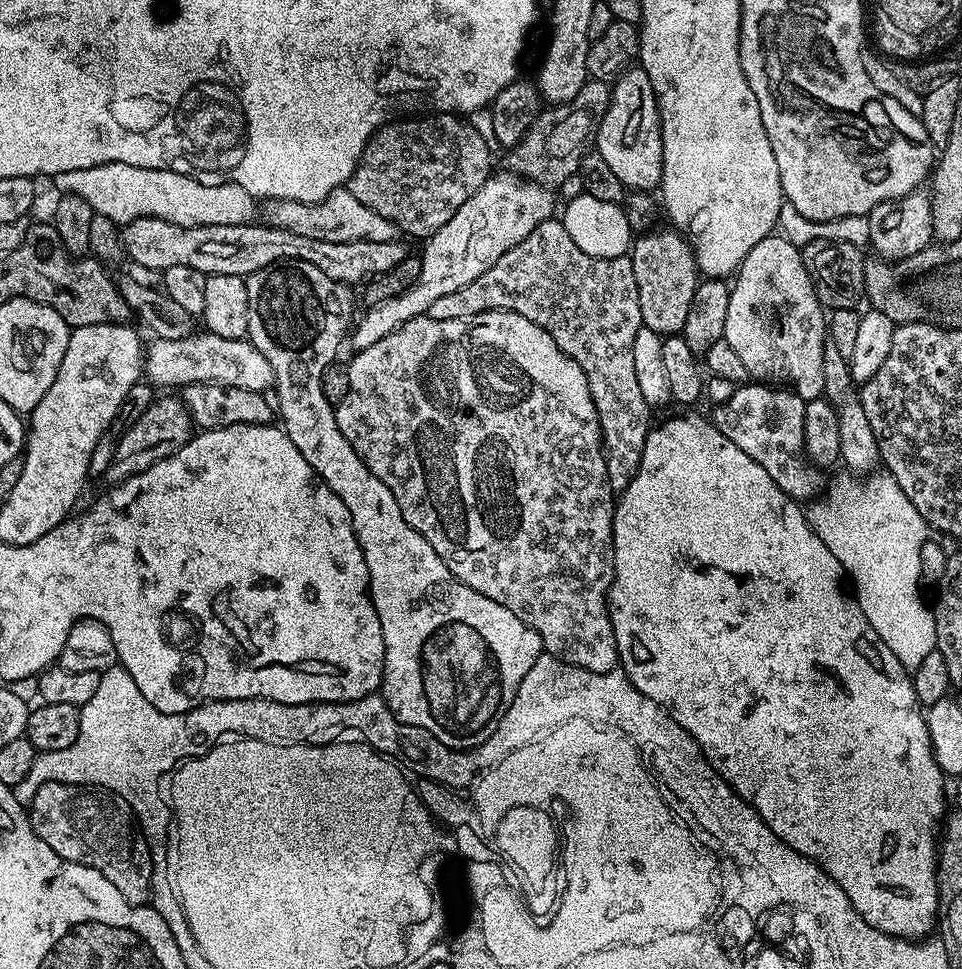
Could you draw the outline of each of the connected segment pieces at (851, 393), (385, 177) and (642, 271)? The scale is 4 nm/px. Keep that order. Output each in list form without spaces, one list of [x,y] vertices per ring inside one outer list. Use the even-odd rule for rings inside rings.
[[[830,342],[825,343],[822,354],[822,382],[827,403],[831,404],[838,414],[838,435],[842,441],[840,447],[842,464],[845,464],[848,467],[845,469],[852,474],[871,473],[875,469],[872,467],[881,463],[876,435],[874,430],[870,430],[866,410],[862,410],[860,394],[852,378],[852,365],[848,363],[848,357],[838,351],[838,346]]]
[[[450,112],[393,119],[379,128],[364,147],[362,158],[347,182],[348,192],[362,206],[370,206],[370,210],[382,214],[405,237],[433,236],[458,214],[458,206],[493,175],[489,141],[486,136],[484,141],[480,132],[483,131],[463,115]]]
[[[671,226],[657,227],[637,235],[630,249],[634,266],[634,282],[638,282],[638,306],[642,310],[643,327],[654,330],[662,337],[683,333],[686,314],[690,314],[690,302],[694,302],[694,290],[698,283],[696,254],[681,232]]]

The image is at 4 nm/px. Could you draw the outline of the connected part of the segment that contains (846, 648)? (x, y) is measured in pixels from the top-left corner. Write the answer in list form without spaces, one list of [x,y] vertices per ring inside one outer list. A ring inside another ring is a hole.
[[[688,410],[685,411],[688,412],[685,416],[674,417],[672,424],[658,425],[659,423],[657,423],[655,426],[649,427],[638,470],[632,481],[626,486],[626,490],[619,493],[618,499],[615,501],[614,578],[608,591],[608,617],[612,623],[614,642],[618,646],[618,654],[620,655],[619,667],[624,675],[630,678],[630,682],[639,692],[646,694],[654,702],[658,702],[658,706],[666,709],[674,718],[674,722],[678,722],[678,726],[682,726],[682,730],[686,730],[686,734],[692,736],[694,742],[698,742],[702,754],[708,759],[713,770],[760,815],[762,822],[766,822],[766,826],[770,830],[774,830],[778,839],[786,842],[786,846],[798,850],[798,854],[810,858],[827,876],[834,878],[834,882],[838,882],[838,886],[842,886],[842,890],[846,894],[846,898],[850,898],[854,910],[858,910],[858,914],[862,914],[862,918],[866,922],[870,922],[870,926],[874,926],[874,930],[882,930],[882,934],[890,934],[891,936],[902,936],[906,940],[917,941],[927,937],[931,933],[928,931],[931,928],[933,931],[937,927],[940,910],[940,891],[936,885],[936,862],[938,859],[938,829],[946,816],[946,807],[944,808],[946,777],[938,766],[936,755],[932,752],[928,722],[925,713],[921,711],[922,705],[914,694],[912,677],[902,666],[902,662],[898,662],[898,658],[894,658],[890,646],[886,646],[886,642],[882,642],[882,638],[878,638],[878,634],[874,634],[874,626],[870,626],[870,622],[866,622],[866,614],[862,614],[858,601],[849,593],[848,596],[844,593],[844,584],[846,588],[844,568],[838,562],[838,558],[834,558],[834,554],[830,554],[826,542],[822,542],[822,538],[818,538],[818,534],[814,534],[814,530],[808,524],[805,509],[797,501],[790,499],[782,490],[782,486],[778,486],[778,482],[774,482],[774,478],[770,478],[770,474],[766,474],[766,470],[762,470],[762,466],[758,466],[758,462],[754,462],[754,458],[750,458],[750,454],[746,454],[746,450],[738,450],[738,446],[734,446],[734,442],[730,442],[730,438],[726,438],[726,434],[722,434],[722,430],[718,430],[707,415],[699,416],[698,413],[692,411],[696,410]]]

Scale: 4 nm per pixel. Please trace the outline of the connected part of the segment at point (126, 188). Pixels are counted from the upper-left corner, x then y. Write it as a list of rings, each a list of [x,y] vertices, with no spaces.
[[[122,162],[113,164],[99,164],[82,170],[66,170],[59,172],[54,178],[57,193],[86,198],[90,202],[93,213],[98,216],[110,218],[116,225],[123,226],[132,220],[153,216],[162,218],[166,222],[174,222],[178,226],[234,226],[235,224],[253,223],[258,208],[254,205],[254,197],[246,194],[242,186],[237,184],[219,184],[206,186],[198,182],[196,177],[178,174],[174,170],[154,170],[142,166],[126,166]]]

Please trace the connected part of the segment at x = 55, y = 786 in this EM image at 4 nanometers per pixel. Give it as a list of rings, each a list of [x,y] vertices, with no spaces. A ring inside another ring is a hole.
[[[46,782],[36,790],[30,805],[32,829],[63,860],[78,862],[82,866],[90,866],[98,870],[131,904],[148,904],[152,887],[152,848],[150,841],[140,831],[130,806],[124,807],[124,800],[106,788],[85,786],[82,784],[63,784],[62,782]]]

